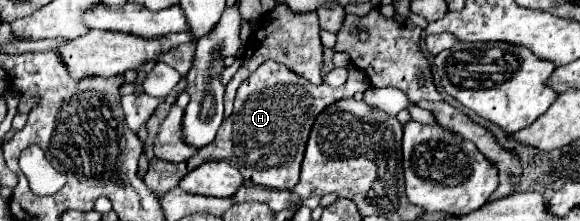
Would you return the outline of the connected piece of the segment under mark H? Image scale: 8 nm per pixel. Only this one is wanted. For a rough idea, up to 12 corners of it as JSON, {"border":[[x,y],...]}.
{"border":[[264,62],[236,94],[214,142],[172,164],[152,158],[160,198],[206,160],[292,190],[312,120],[364,92],[348,64],[340,88]]}

